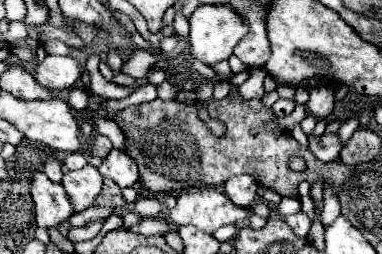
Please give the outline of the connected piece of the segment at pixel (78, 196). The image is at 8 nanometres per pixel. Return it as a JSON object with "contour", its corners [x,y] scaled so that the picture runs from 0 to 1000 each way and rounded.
{"contour":[[[228,646],[217,669],[196,669],[196,677],[175,677],[160,709],[175,772],[186,780],[191,827],[196,835],[217,835],[228,819],[243,811],[254,764],[264,756],[270,732],[270,693],[259,685],[259,669],[238,646]]]}

